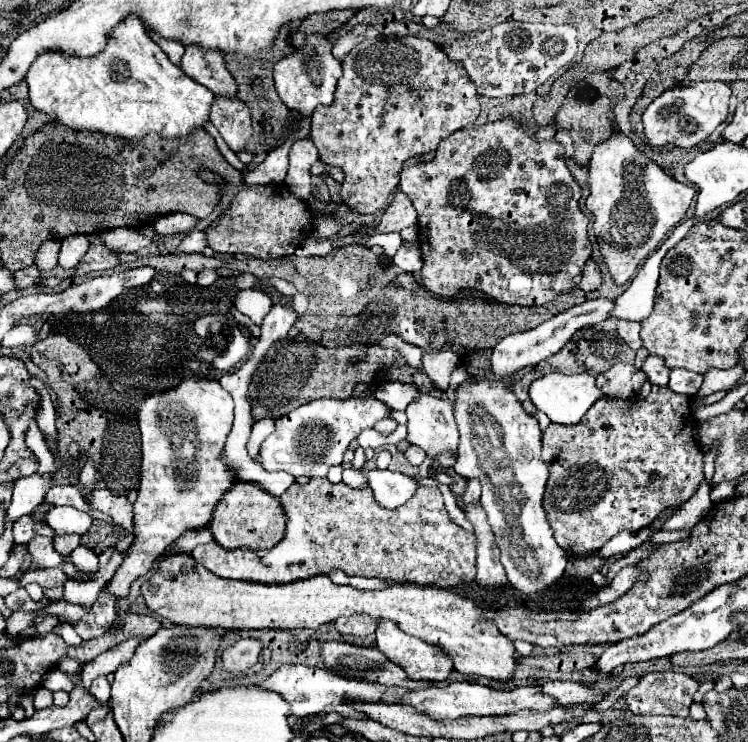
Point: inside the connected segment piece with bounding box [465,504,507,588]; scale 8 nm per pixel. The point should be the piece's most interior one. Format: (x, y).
(490, 574)

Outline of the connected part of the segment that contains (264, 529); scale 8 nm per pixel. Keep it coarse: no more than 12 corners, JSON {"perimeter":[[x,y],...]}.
{"perimeter":[[237,482],[209,528],[223,548],[271,548],[285,512],[263,488]]}

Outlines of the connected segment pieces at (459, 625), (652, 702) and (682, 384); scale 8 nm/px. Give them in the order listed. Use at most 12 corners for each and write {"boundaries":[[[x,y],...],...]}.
{"boundaries":[[[189,554],[141,596],[165,622],[225,630],[387,618],[465,676],[509,682],[513,642],[437,586],[225,580]],[[649,672],[627,692],[633,714],[689,716],[697,680]],[[673,368],[669,388],[695,396],[703,382],[701,374]]]}

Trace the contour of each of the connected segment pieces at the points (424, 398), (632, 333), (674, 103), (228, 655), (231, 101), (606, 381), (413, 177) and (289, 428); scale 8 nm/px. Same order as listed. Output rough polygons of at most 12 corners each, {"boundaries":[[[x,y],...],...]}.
{"boundaries":[[[419,392],[407,440],[431,458],[459,446],[449,400]],[[619,322],[619,336],[633,348],[641,348],[639,324]],[[727,82],[675,86],[643,126],[651,146],[693,148],[725,122]],[[245,638],[223,652],[223,666],[247,672],[263,644]],[[215,96],[211,122],[233,152],[253,132],[239,98]],[[615,364],[597,376],[611,398],[633,398],[647,376],[633,364]],[[463,128],[399,188],[421,284],[543,306],[591,256],[563,144]],[[317,398],[275,422],[265,470],[325,478],[377,398]]]}

